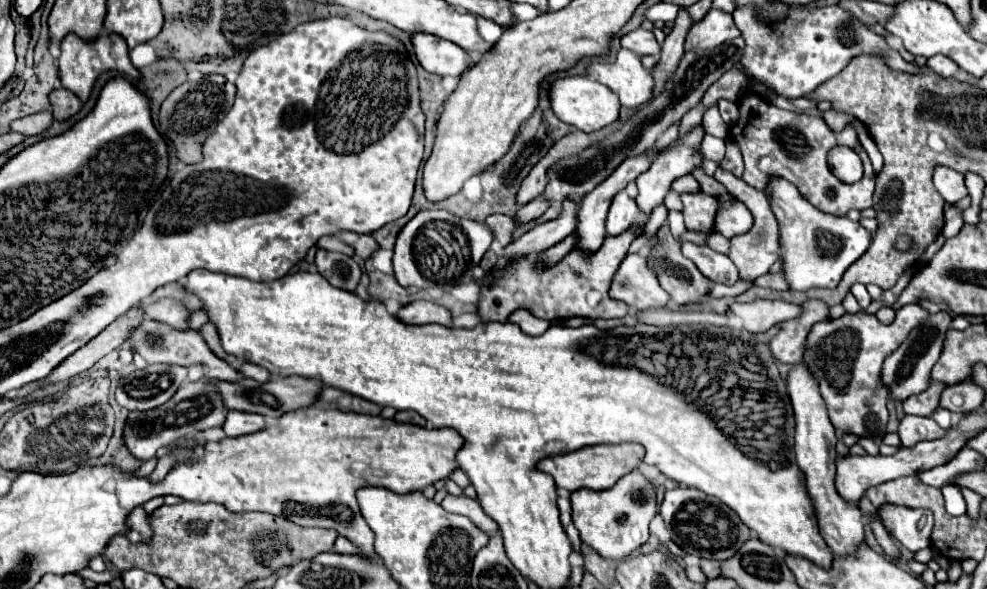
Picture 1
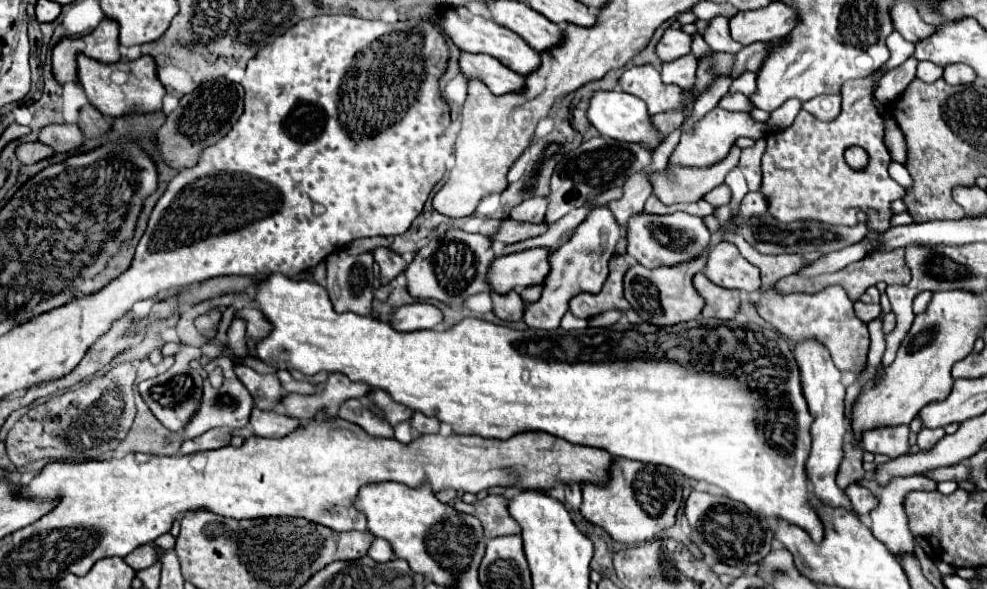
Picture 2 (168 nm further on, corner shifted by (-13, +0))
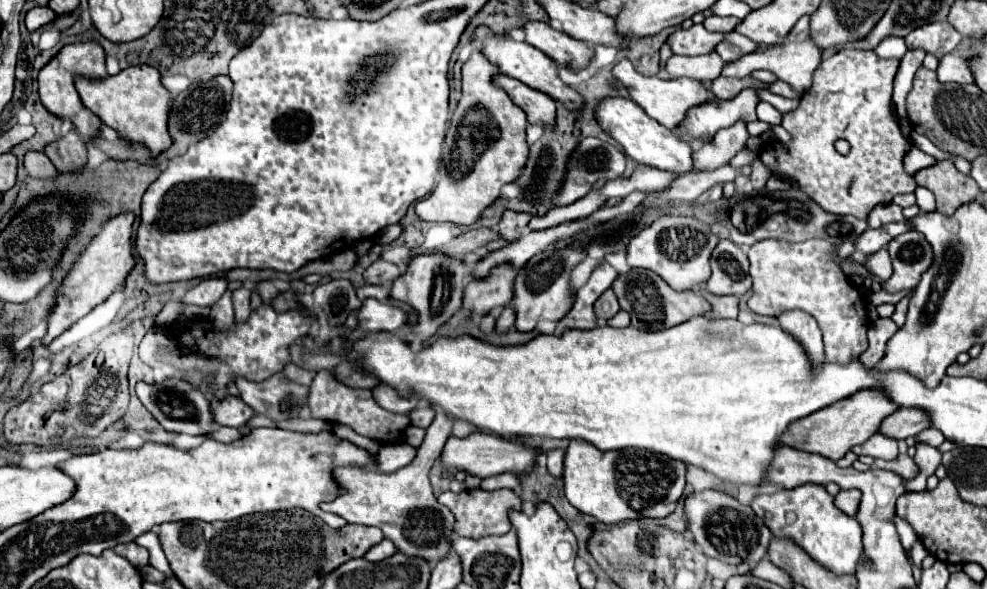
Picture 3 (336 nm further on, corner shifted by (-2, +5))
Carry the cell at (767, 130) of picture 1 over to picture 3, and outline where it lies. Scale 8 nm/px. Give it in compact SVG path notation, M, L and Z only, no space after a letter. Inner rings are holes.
M844 49L826 57L814 71L812 86L802 95L798 109L782 115L782 127L790 133L790 143L768 141L762 143L760 161L772 175L798 183L810 199L814 199L824 211L834 215L854 215L856 219L868 219L876 205L890 203L898 193L914 193L916 181L902 169L902 157L910 143L900 133L898 121L892 113L892 81L898 69L898 59L882 59L872 49ZM846 139L850 143L848 155L838 155L834 143Z

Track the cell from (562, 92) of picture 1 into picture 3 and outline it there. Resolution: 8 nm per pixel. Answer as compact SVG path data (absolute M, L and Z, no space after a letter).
M606 97L596 105L596 121L600 127L624 147L626 155L642 165L652 165L664 171L686 173L692 169L692 147L682 143L668 127L660 125L656 119L648 117L640 105L626 97Z

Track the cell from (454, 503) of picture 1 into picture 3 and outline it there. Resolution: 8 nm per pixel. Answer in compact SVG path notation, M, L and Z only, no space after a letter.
M474 489L474 491L462 491L462 493L446 491L438 497L438 501L456 515L456 533L470 539L508 533L512 529L508 519L508 509L520 507L520 497L512 489L498 489L498 491Z

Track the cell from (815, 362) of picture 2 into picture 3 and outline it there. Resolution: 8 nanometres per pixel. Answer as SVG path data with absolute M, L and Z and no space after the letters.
M786 311L778 317L780 327L790 333L806 351L812 369L820 369L824 363L824 347L822 347L822 333L816 319L804 311Z

